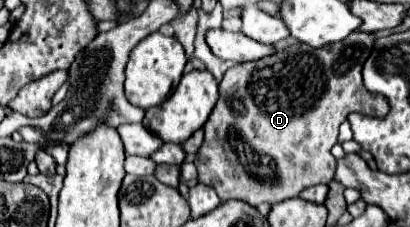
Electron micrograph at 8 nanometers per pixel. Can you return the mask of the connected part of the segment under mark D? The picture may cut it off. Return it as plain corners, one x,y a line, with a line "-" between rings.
354,31
344,41
330,43
328,47
308,47
296,43
284,51
266,55
264,59
234,65
224,73
220,81
220,99
216,109
204,125
204,145
198,149
196,167
198,183
216,189
222,201
242,199
254,207
260,203
278,203
296,197
302,189
318,183
330,183
336,173
336,159
330,149
336,143
338,127
350,113
362,113
372,117
388,115
388,99
366,91
362,83
362,67
372,53
374,33

